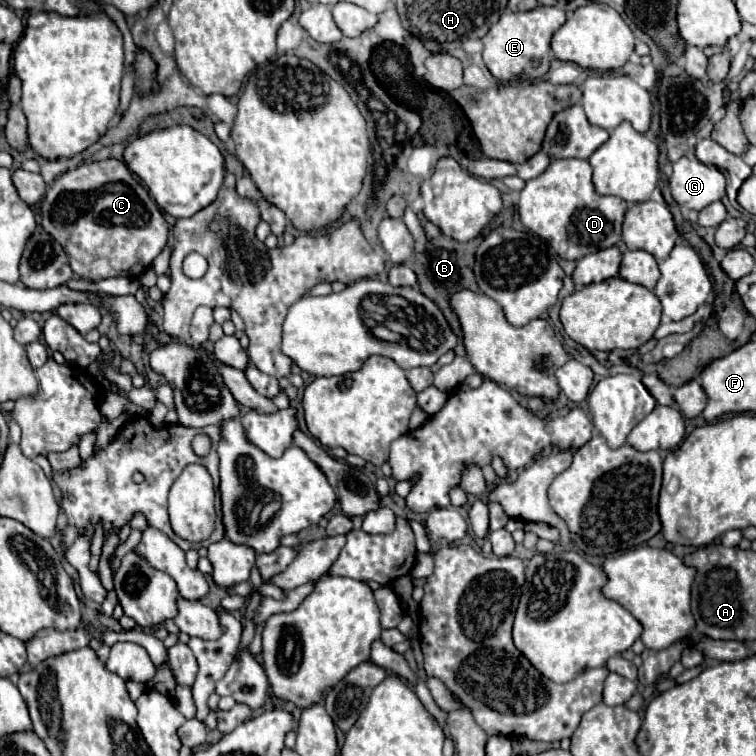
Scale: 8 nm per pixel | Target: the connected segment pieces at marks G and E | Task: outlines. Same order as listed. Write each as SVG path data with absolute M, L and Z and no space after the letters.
M679 158L677 162L673 162L673 174L669 178L669 188L671 188L671 196L673 200L685 208L685 210L703 210L705 206L721 200L725 196L725 176L715 168L715 166L707 166L703 162L699 162L697 158Z
M537 6L527 12L503 12L501 18L481 38L485 66L501 82L513 78L521 78L521 80L541 78L549 70L549 62L551 62L549 42L553 34L565 24L565 20L567 20L565 10L557 6Z

